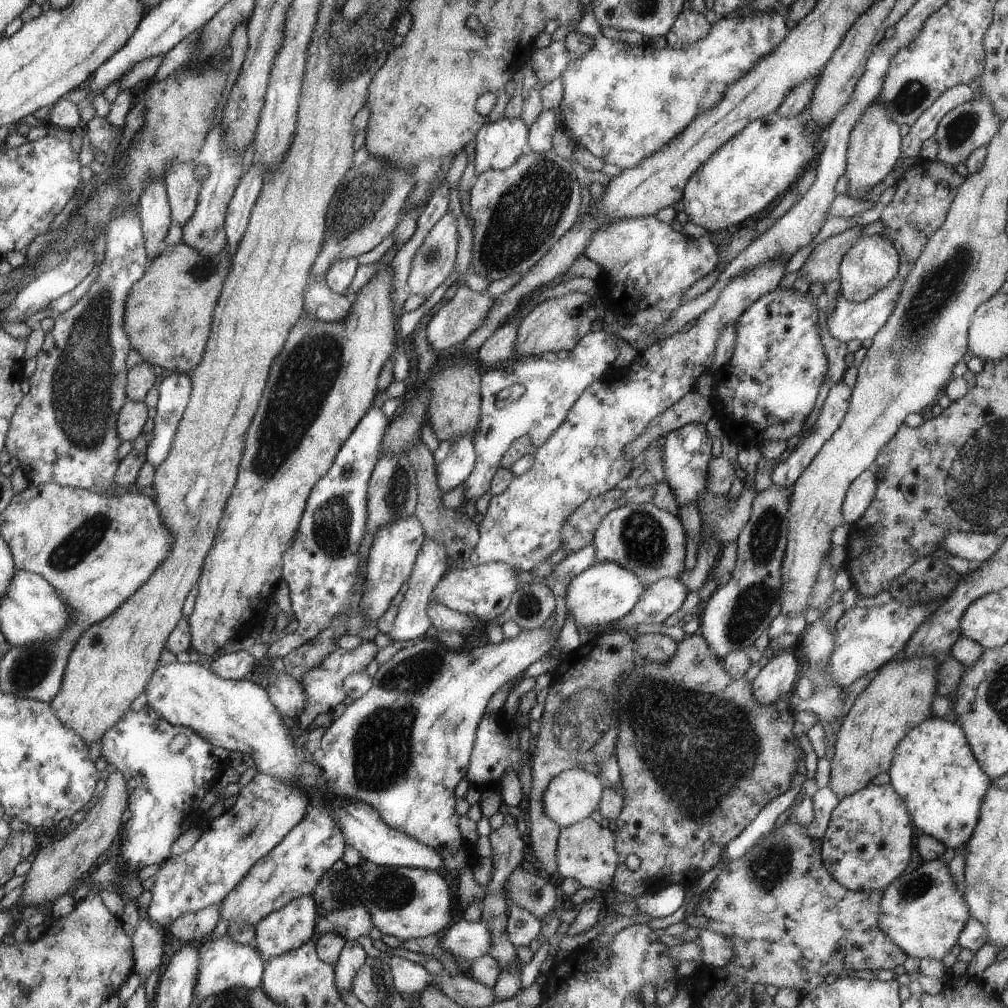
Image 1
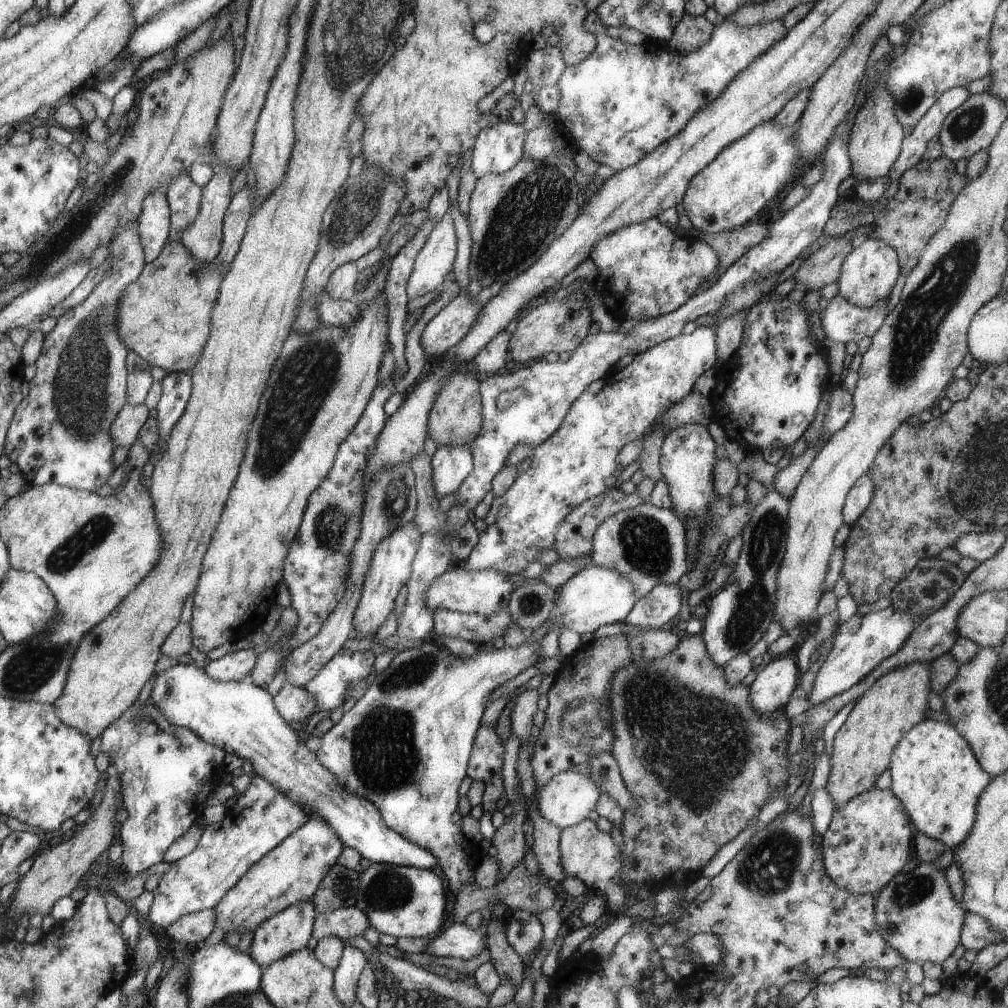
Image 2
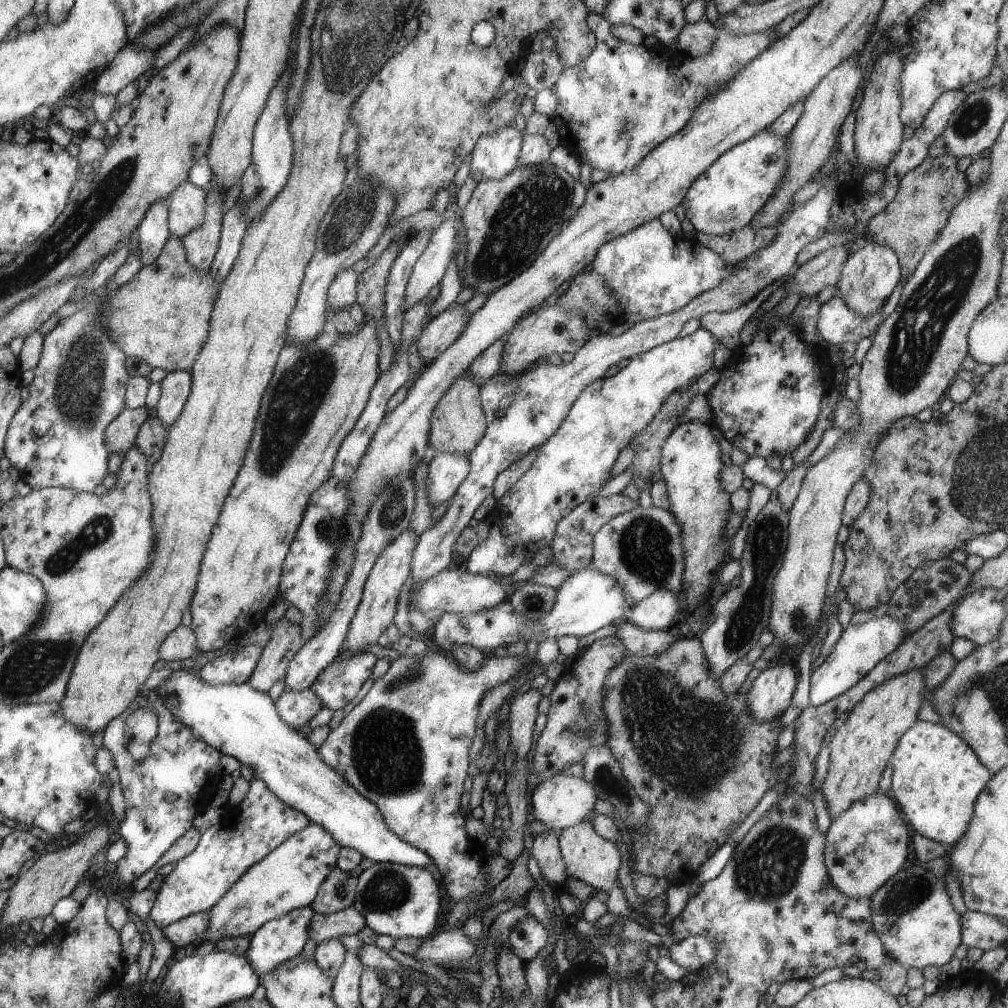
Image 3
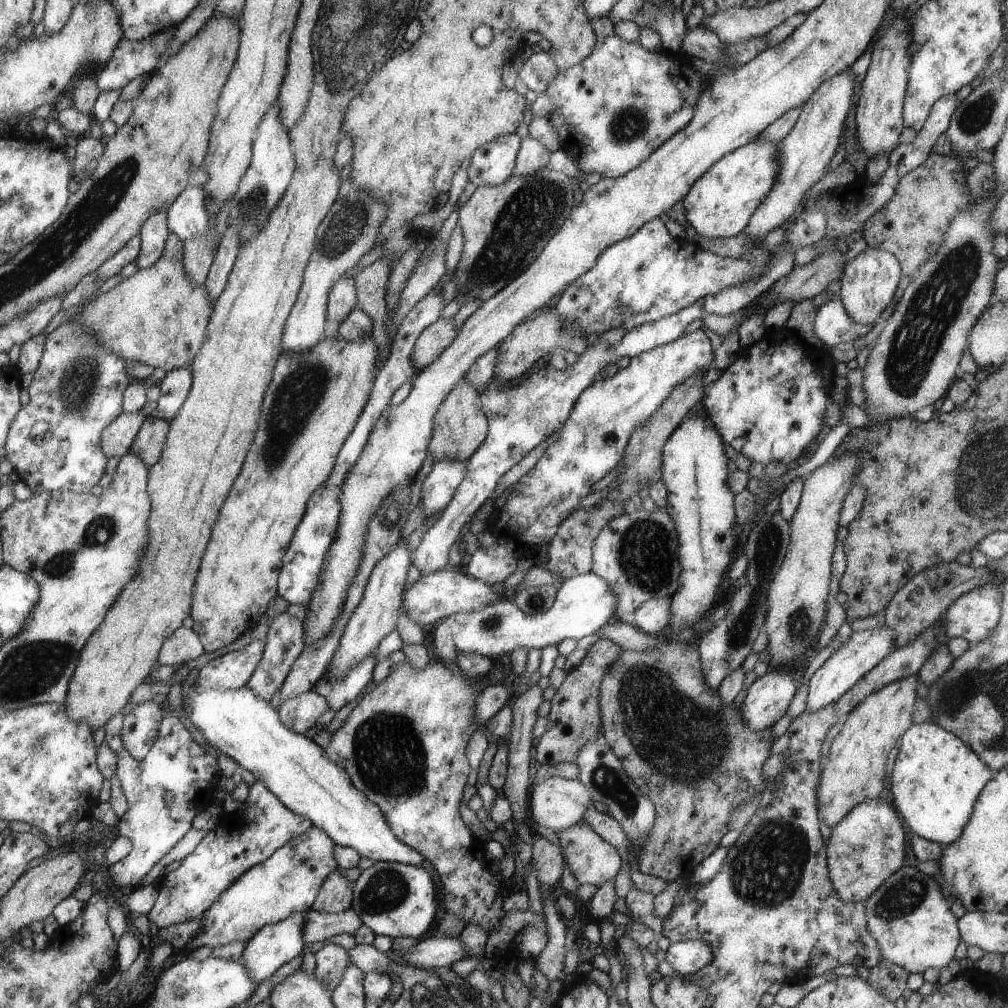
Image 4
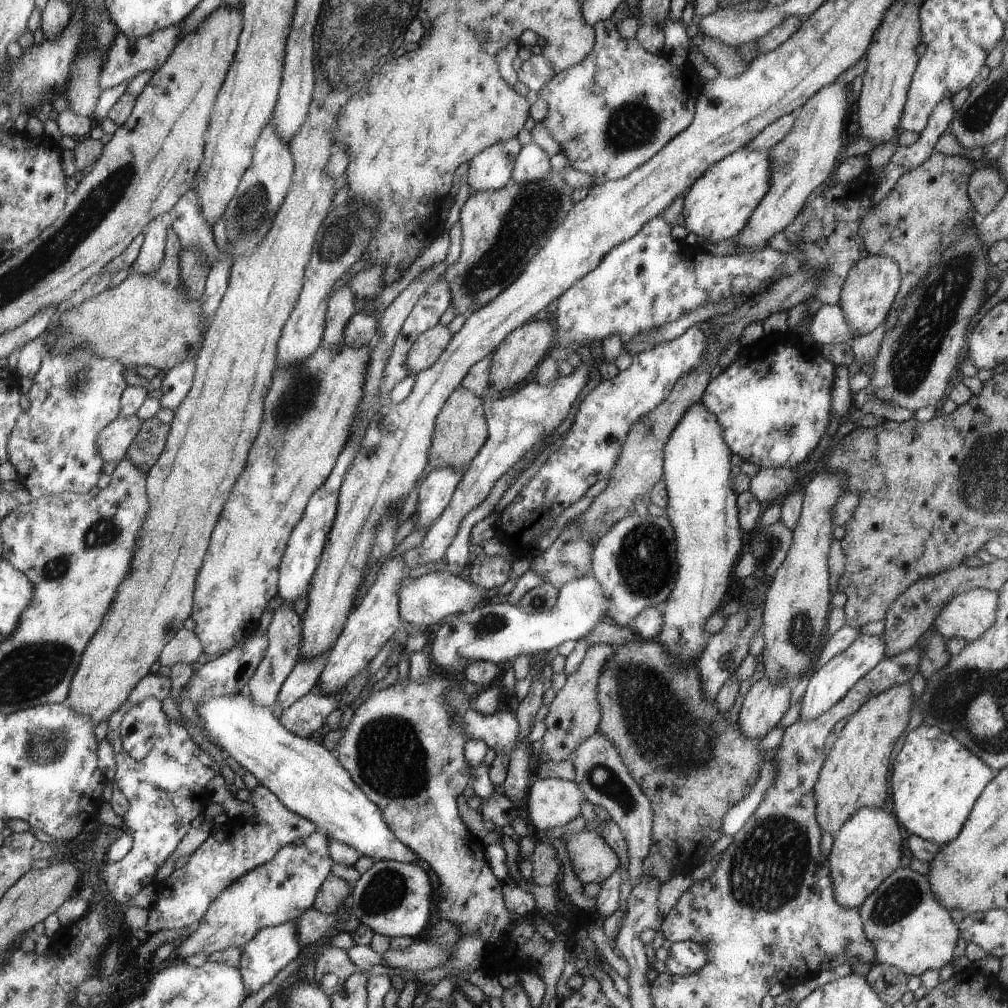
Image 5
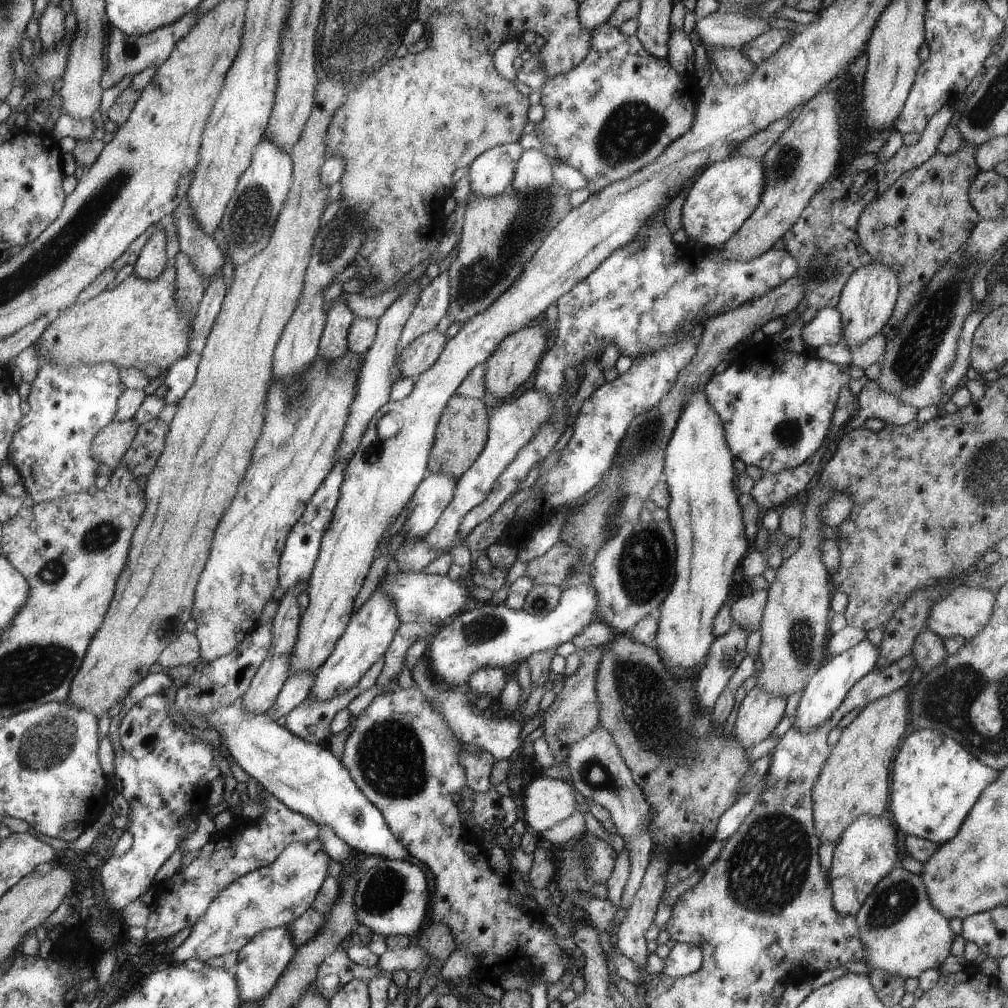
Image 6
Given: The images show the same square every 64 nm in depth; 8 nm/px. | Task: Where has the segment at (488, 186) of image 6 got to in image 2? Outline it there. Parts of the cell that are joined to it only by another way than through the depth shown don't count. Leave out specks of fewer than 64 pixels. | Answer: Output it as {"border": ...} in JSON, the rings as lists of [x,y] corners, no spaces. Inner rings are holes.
{"border":[[[506,120],[489,127],[477,137],[472,158],[472,170],[480,179],[486,174],[503,174],[524,157],[527,131],[520,124]]]}

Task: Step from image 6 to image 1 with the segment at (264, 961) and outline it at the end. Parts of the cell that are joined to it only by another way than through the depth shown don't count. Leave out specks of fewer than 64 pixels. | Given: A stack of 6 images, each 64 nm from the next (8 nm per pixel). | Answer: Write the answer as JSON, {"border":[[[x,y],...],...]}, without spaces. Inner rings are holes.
{"border":[[[312,895],[295,899],[286,904],[286,907],[277,912],[272,912],[255,925],[254,946],[266,962],[274,956],[302,947],[302,944],[308,943],[314,936],[319,918],[318,908],[316,902],[312,899]]]}

